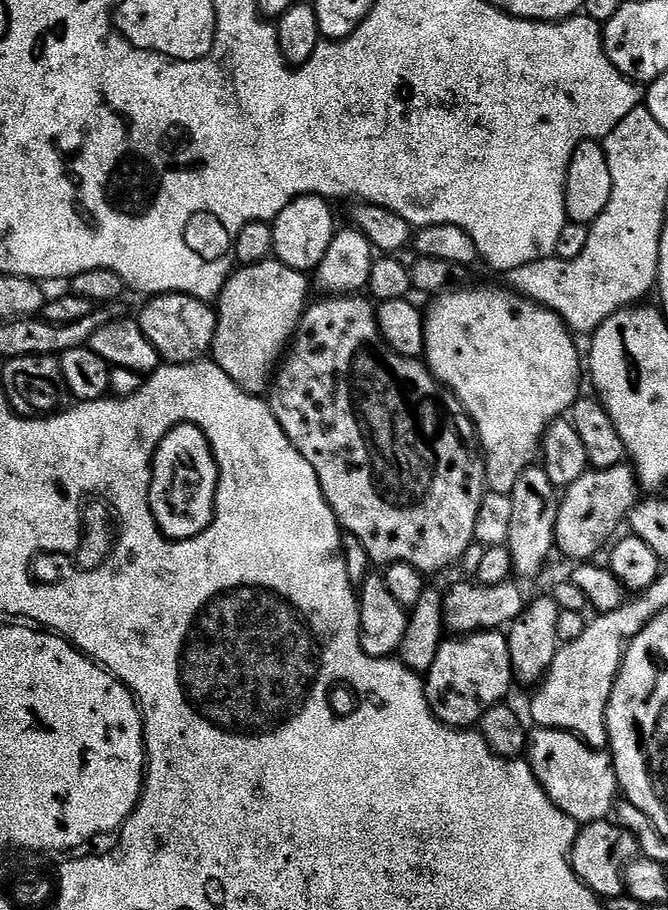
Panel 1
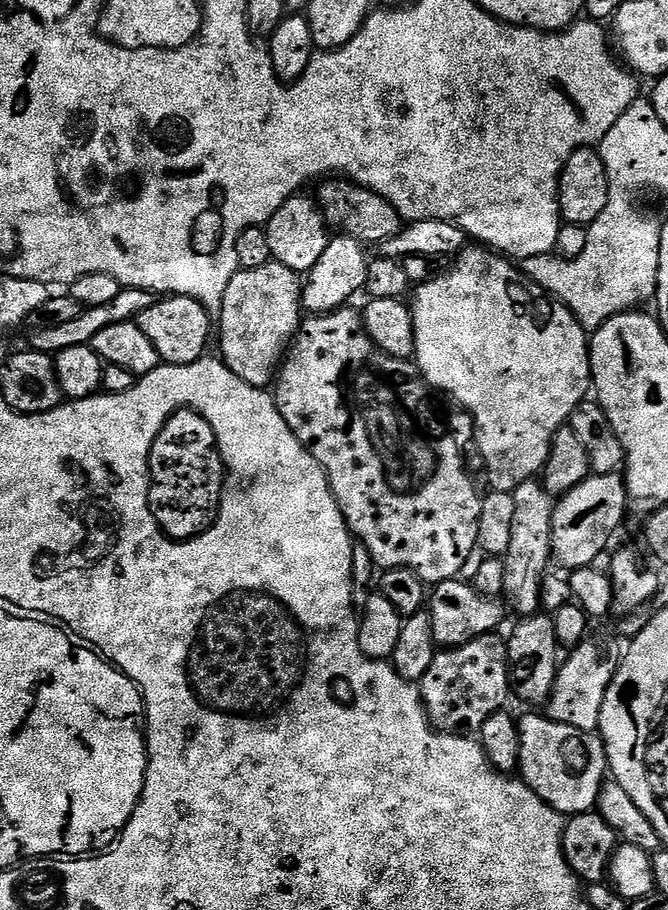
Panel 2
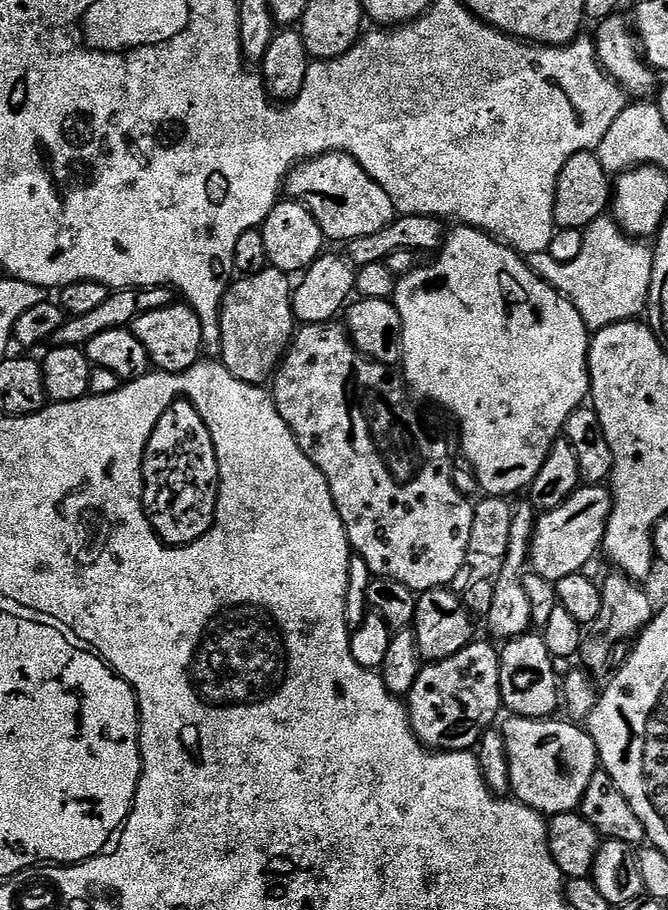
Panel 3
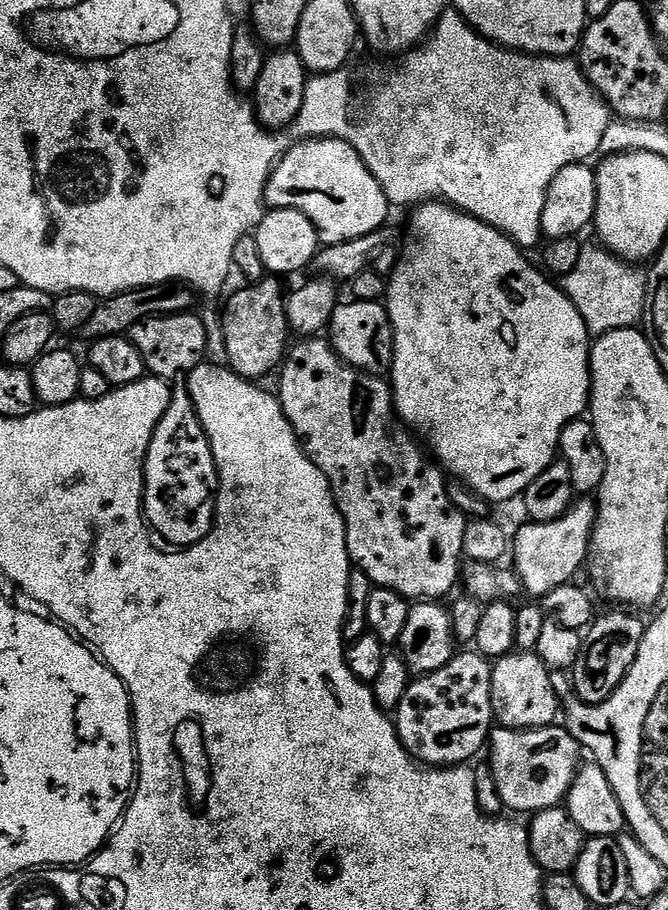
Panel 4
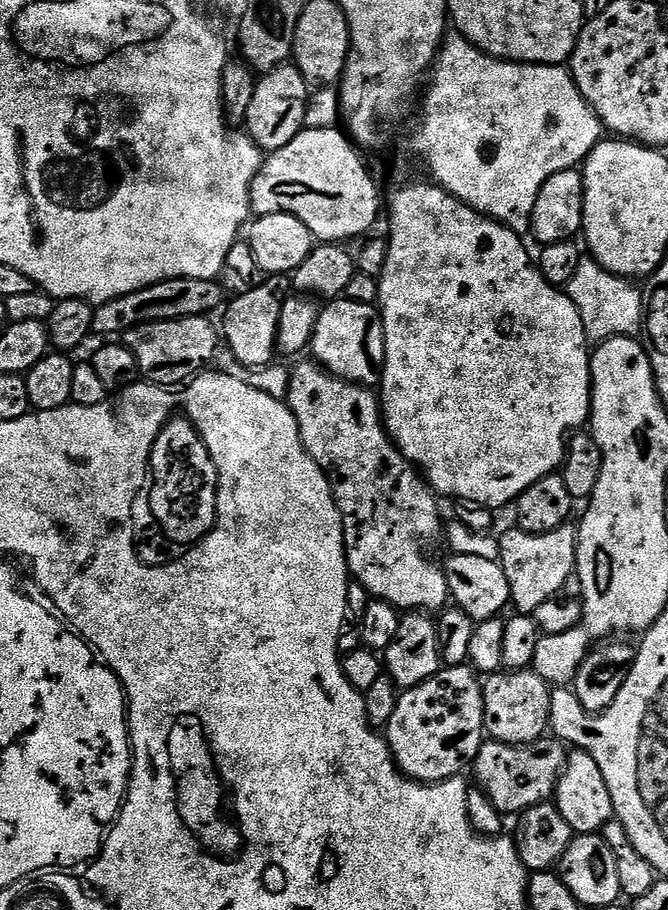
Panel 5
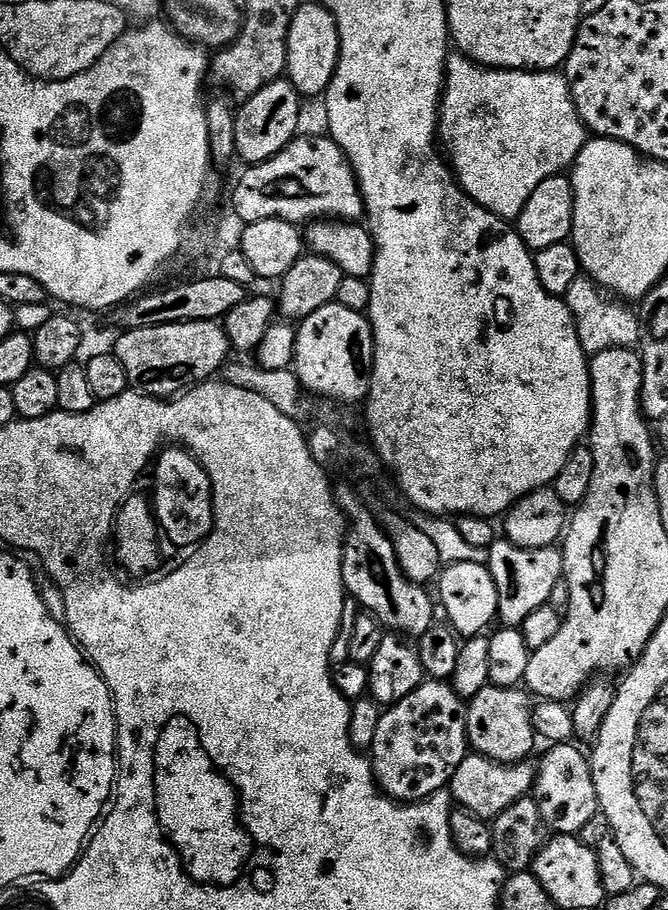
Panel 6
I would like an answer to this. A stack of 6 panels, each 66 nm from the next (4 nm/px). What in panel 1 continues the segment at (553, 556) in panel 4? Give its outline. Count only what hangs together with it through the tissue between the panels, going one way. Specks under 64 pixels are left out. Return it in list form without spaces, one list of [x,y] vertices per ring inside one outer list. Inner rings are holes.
[[[625,462],[609,468],[592,468],[584,472],[578,482],[563,489],[555,547],[559,551],[561,548],[572,562],[591,561],[595,557],[592,555],[621,531],[620,524],[622,528],[628,513],[638,502],[636,492],[638,493],[636,469],[631,463]]]

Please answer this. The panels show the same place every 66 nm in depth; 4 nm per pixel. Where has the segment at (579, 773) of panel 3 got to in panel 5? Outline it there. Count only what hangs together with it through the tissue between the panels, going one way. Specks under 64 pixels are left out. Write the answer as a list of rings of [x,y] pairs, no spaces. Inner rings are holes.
[[[541,738],[529,744],[500,744],[489,739],[478,750],[474,771],[475,787],[490,798],[490,802],[502,814],[523,814],[527,808],[553,799],[556,784],[564,769],[566,748],[559,739]]]

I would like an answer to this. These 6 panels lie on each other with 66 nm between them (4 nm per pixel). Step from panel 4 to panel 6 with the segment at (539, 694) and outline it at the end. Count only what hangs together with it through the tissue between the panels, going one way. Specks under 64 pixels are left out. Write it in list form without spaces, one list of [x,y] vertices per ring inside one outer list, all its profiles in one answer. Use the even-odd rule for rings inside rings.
[[[489,683],[467,701],[468,743],[473,753],[489,756],[502,764],[518,764],[529,759],[536,748],[538,725],[533,719],[534,700],[523,687],[499,688]]]

